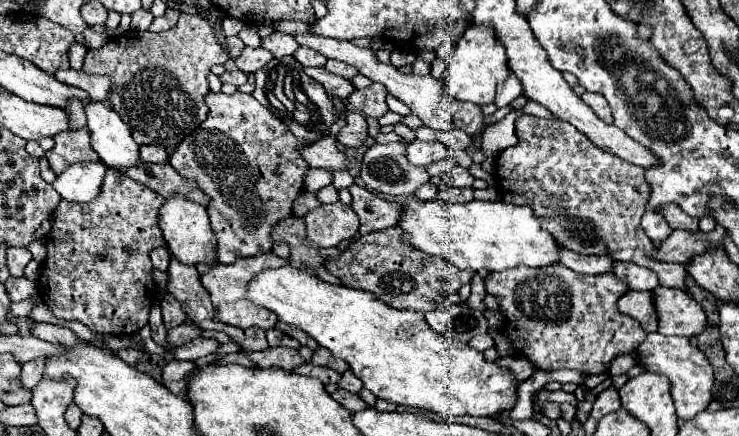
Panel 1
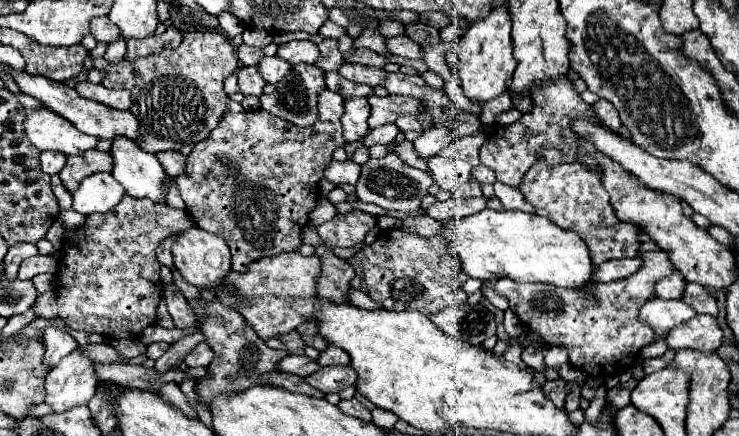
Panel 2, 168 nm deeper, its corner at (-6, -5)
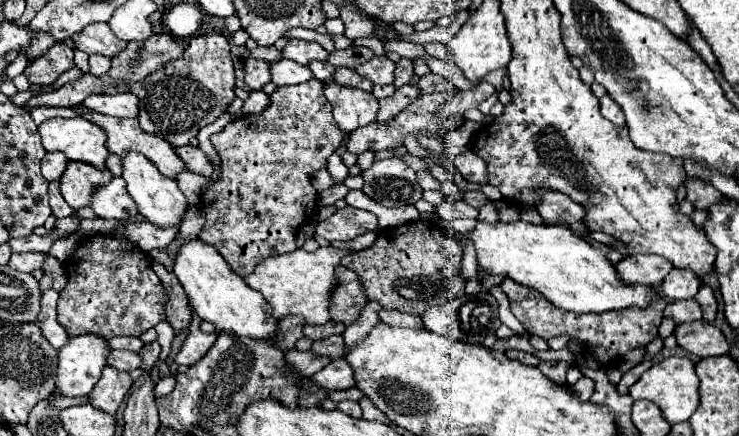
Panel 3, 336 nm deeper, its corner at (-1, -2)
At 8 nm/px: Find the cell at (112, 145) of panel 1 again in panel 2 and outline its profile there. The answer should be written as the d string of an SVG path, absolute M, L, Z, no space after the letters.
M125 137L113 139L113 177L125 187L133 199L151 199L165 203L169 177L153 153L143 151L135 141Z

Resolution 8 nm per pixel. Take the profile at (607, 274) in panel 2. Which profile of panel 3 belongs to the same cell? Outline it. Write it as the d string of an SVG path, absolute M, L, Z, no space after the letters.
M636 254L620 260L616 266L616 272L622 282L626 284L644 284L644 286L658 286L666 274L674 268L666 258L658 258L654 254Z

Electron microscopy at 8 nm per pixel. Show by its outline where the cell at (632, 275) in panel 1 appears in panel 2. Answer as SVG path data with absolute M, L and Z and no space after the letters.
M675 273L671 277L663 277L657 285L655 285L655 293L659 299L681 299L683 291L685 291L685 277L681 273Z

